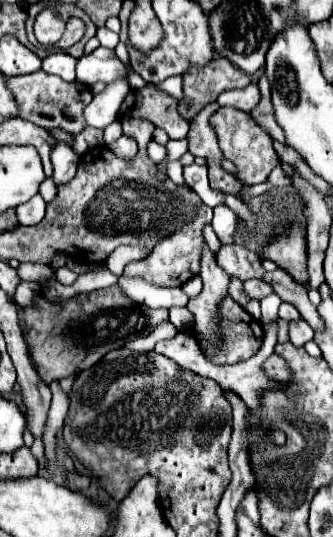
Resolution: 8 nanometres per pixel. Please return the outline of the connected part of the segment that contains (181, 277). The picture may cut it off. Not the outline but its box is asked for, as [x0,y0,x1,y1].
[123,205,213,287]

